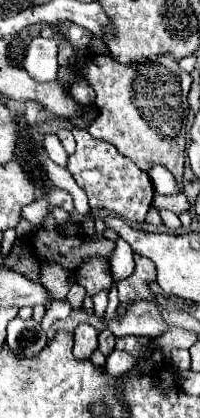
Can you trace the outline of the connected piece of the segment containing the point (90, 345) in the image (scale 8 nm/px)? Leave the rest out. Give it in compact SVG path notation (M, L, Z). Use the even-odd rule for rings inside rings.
M79 324L73 334L75 334L75 346L73 346L75 358L81 360L89 358L97 348L97 330L91 324Z

